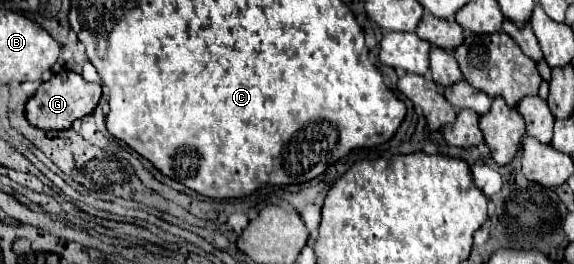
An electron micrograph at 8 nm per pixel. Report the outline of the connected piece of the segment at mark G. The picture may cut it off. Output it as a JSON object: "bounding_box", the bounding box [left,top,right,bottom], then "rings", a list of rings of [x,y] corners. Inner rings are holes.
{"bounding_box":[25,70,101,130],"rings":[[[63,70],[59,74],[53,74],[51,80],[41,82],[37,92],[29,98],[29,102],[25,106],[25,116],[27,116],[29,124],[33,124],[41,130],[67,130],[73,124],[73,120],[79,120],[79,118],[91,114],[93,108],[97,106],[99,98],[101,98],[99,84],[91,84],[91,82],[83,80],[83,76],[77,72]]]}

